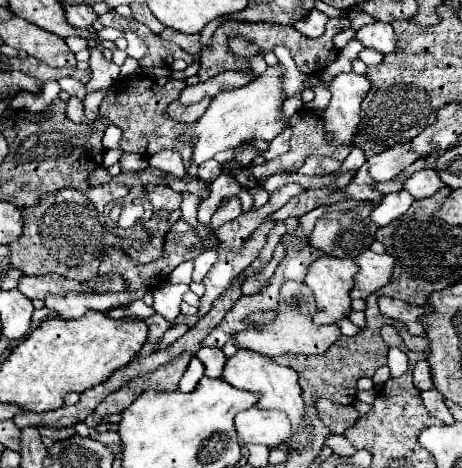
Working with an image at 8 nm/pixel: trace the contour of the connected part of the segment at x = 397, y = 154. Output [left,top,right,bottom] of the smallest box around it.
[367,143,421,181]

